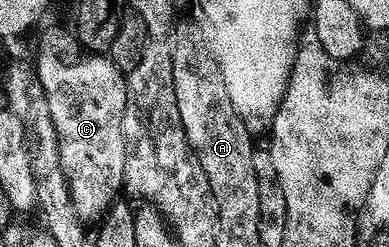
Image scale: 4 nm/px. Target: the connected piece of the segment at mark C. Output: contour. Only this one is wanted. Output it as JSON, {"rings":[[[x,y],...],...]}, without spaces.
{"rings":[[[49,33],[42,39],[37,53],[35,77],[45,92],[51,123],[55,123],[59,139],[59,163],[69,184],[71,199],[77,214],[83,219],[90,219],[93,216],[96,218],[108,206],[111,196],[116,194],[117,188],[122,188],[125,180],[125,144],[121,120],[125,110],[126,74],[116,69],[108,56],[86,55],[76,40],[66,33]]]}

